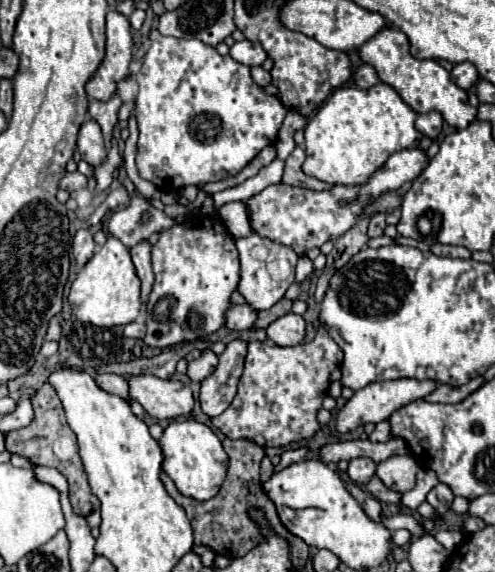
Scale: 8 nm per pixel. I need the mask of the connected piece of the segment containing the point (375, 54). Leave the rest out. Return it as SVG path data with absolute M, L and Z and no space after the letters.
M392 26L380 30L372 40L368 40L360 48L360 56L366 64L370 64L378 72L380 82L386 82L388 86L392 86L414 112L426 114L426 112L436 110L442 114L444 122L448 122L450 126L454 126L458 130L466 128L476 118L474 108L470 108L470 104L468 104L466 90L456 86L452 82L450 74L436 60L414 58L410 54L410 42L402 30L392 28Z

